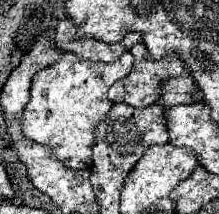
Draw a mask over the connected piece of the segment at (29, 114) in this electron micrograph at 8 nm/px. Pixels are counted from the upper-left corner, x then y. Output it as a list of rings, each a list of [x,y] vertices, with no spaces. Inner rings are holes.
[[[64,53],[64,57],[50,65],[48,69],[42,69],[34,75],[32,79],[32,97],[24,109],[22,115],[22,135],[48,145],[50,149],[54,149],[52,153],[70,169],[88,169],[90,161],[92,161],[92,141],[94,141],[94,129],[96,125],[108,115],[112,101],[108,99],[108,89],[118,81],[130,75],[132,69],[132,53],[124,53],[118,61],[112,63],[100,63],[100,61],[86,61],[76,57],[74,53]]]

